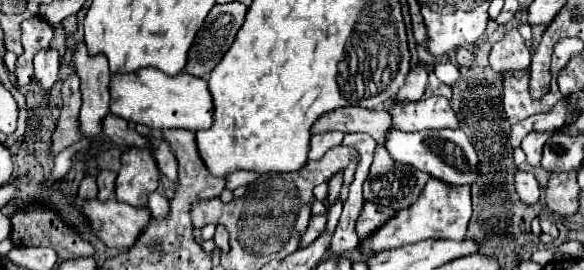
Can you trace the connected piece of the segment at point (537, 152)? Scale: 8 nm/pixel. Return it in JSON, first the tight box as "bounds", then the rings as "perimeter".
{"bounds":[521,132,551,168],"perimeter":[[[547,132],[547,134],[527,134],[525,136],[521,148],[527,154],[529,166],[533,166],[533,168],[541,166],[541,150],[543,150],[543,144],[547,142],[547,136],[551,136],[551,132]]]}

